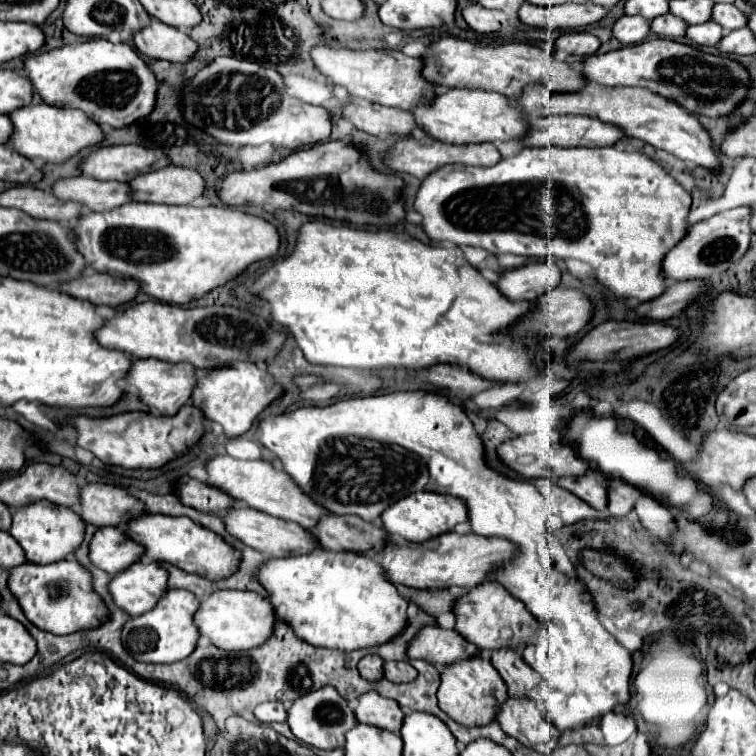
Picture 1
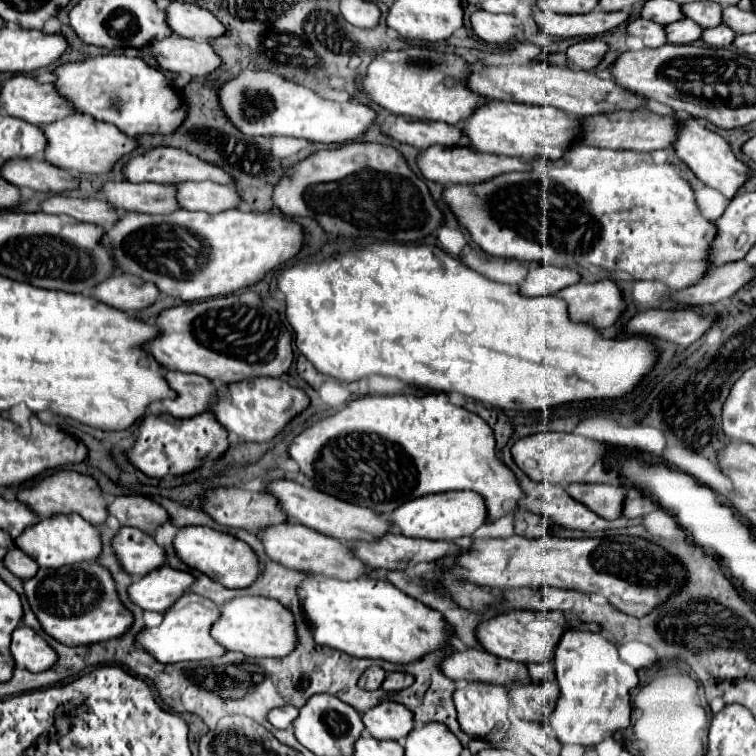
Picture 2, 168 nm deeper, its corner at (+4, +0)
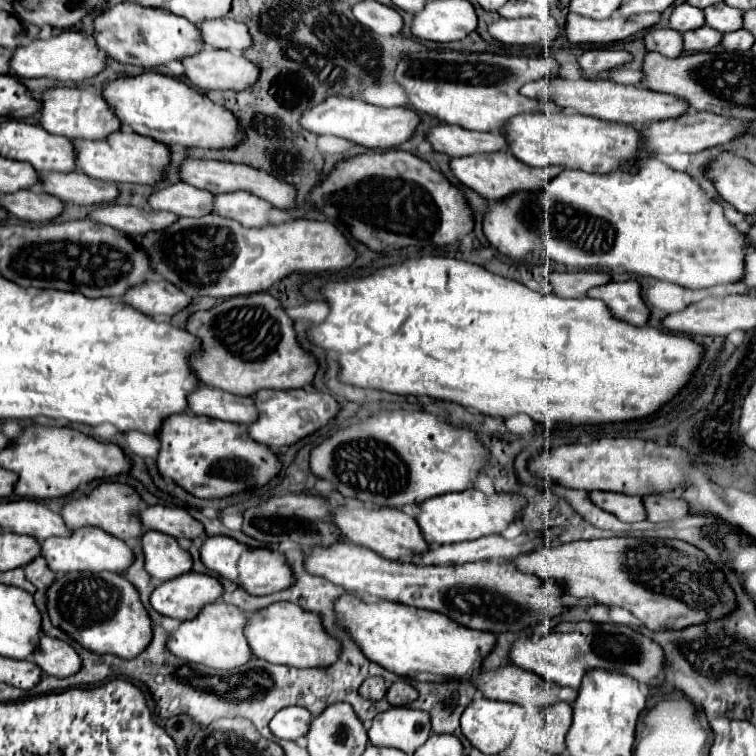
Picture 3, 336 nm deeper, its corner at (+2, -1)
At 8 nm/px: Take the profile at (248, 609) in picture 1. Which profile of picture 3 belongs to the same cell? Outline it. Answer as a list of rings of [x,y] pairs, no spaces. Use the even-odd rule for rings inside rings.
[[[277,602],[263,610],[251,612],[243,630],[247,644],[255,658],[267,660],[271,664],[287,664],[295,668],[313,668],[333,664],[339,656],[337,640],[333,640],[321,626],[317,614],[303,610],[293,602]]]

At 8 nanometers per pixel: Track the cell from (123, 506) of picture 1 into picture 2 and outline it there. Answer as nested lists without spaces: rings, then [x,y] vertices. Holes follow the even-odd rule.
[[[141,495],[115,497],[109,503],[109,513],[125,527],[137,527],[145,533],[153,533],[159,525],[169,521],[169,513],[155,501]]]

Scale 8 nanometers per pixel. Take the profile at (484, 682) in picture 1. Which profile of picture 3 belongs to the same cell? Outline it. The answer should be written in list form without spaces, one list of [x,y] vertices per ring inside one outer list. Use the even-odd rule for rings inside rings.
[[[475,698],[463,712],[461,716],[461,732],[465,734],[465,738],[479,748],[485,754],[499,754],[501,750],[505,750],[513,736],[515,736],[515,726],[517,726],[517,718],[525,718],[525,714],[521,716],[521,706],[511,704],[511,702],[497,702],[497,700],[489,700],[489,698]]]

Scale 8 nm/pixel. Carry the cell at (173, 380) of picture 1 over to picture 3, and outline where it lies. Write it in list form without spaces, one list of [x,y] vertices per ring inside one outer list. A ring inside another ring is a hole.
[[[199,384],[195,392],[187,396],[187,412],[237,424],[251,424],[257,420],[257,410],[251,396],[235,396],[205,384]]]

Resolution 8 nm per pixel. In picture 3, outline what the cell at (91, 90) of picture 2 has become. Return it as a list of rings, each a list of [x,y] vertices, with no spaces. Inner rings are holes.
[[[159,72],[121,76],[103,82],[101,94],[125,130],[149,136],[161,144],[181,144],[185,148],[227,148],[239,140],[237,118],[227,108],[213,104],[203,92],[195,92],[177,78]]]

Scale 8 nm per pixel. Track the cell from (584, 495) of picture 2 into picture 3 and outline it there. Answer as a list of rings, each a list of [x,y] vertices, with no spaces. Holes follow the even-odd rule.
[[[591,492],[589,498],[605,512],[613,512],[621,522],[641,522],[645,520],[645,508],[641,498],[619,494],[619,492]]]

